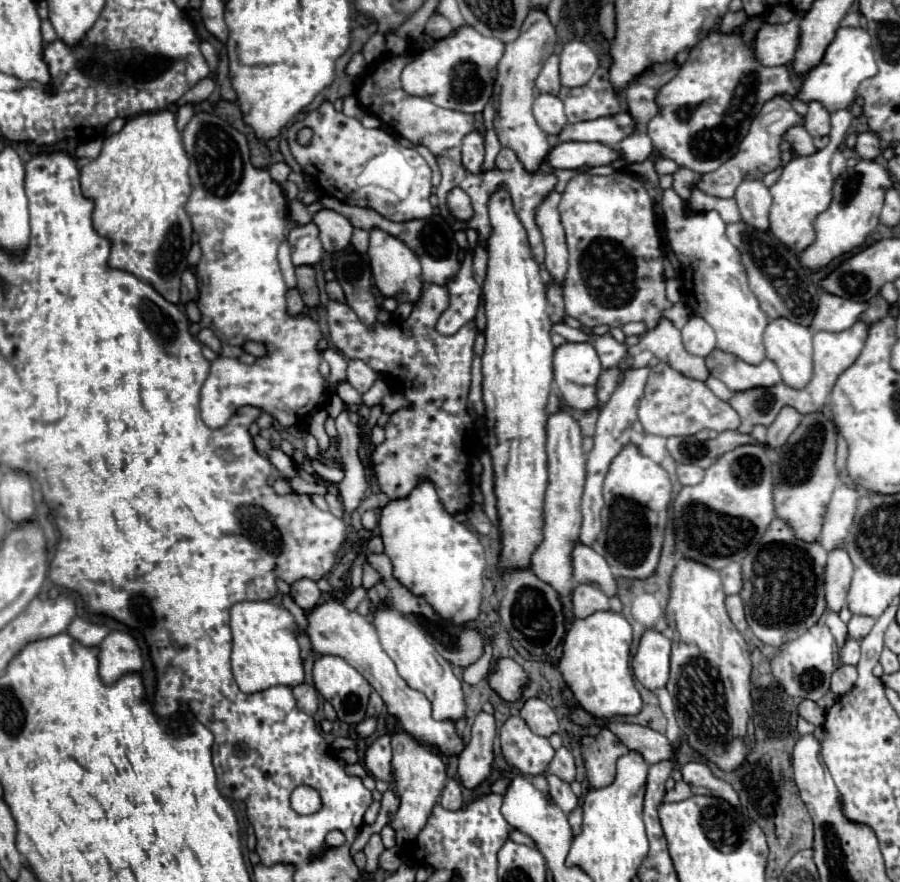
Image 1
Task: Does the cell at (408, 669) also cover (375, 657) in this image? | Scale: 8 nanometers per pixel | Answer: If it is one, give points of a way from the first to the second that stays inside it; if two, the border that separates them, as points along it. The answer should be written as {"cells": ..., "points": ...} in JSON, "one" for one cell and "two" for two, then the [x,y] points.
{"cells":"two","points":[[371,618],[377,628],[381,645],[387,652],[387,655],[395,662],[399,675],[401,675],[411,689],[420,691],[431,702]]}

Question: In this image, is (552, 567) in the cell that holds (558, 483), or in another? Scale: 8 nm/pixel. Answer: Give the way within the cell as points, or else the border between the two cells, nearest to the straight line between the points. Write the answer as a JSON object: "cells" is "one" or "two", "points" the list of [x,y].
{"cells":"one","points":[[570,502],[568,517]]}

